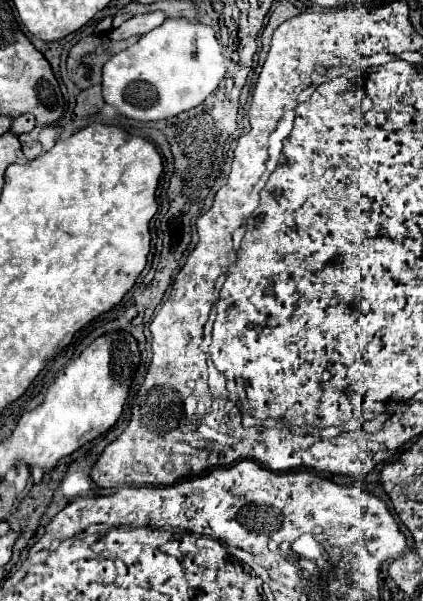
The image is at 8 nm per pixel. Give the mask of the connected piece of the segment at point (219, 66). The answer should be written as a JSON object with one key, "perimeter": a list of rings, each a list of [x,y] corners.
{"perimeter":[[[167,19],[103,67],[103,99],[135,121],[175,117],[203,103],[225,75],[225,57],[215,31],[199,21]]]}

